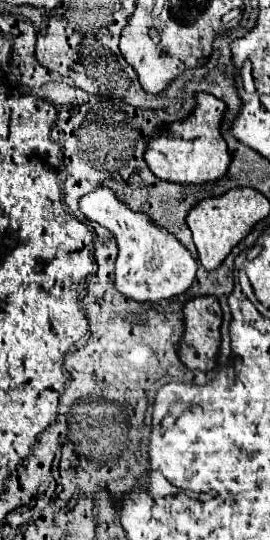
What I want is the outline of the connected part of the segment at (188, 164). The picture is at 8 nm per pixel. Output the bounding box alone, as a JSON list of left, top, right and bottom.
[145,92,231,184]

